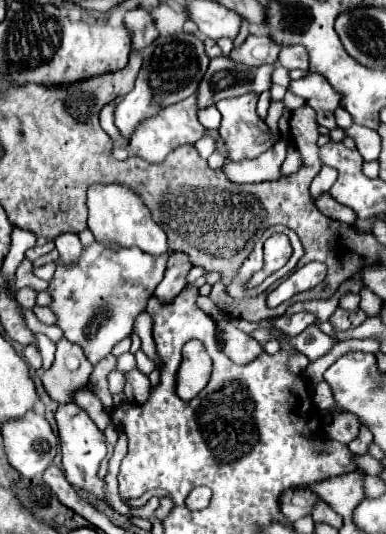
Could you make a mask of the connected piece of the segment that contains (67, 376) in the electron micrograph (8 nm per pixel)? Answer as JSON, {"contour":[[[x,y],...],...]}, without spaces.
{"contour":[[[67,339],[57,343],[55,361],[47,371],[39,373],[47,395],[57,403],[73,401],[73,395],[87,385],[93,365],[83,355],[83,349]]]}

